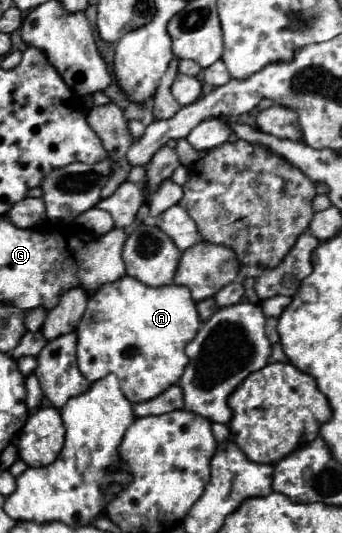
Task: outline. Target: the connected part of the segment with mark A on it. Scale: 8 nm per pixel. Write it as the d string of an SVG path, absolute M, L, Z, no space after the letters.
M123 275L113 283L105 283L89 297L77 333L79 371L97 381L107 373L115 373L123 395L131 403L143 403L175 385L189 363L185 345L197 335L199 313L191 293L183 285L149 287L131 275Z

